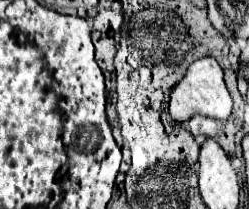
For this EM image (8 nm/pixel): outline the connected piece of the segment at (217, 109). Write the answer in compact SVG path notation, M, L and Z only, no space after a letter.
M205 56L205 58L199 58L195 60L185 78L173 88L171 92L171 102L169 102L169 112L173 116L175 122L179 124L185 124L189 118L193 116L209 116L209 118L215 118L219 122L225 122L229 116L231 116L231 110L233 110L233 100L229 96L229 90L225 86L225 80L223 80L223 70L221 66L217 64L215 58L211 56Z

